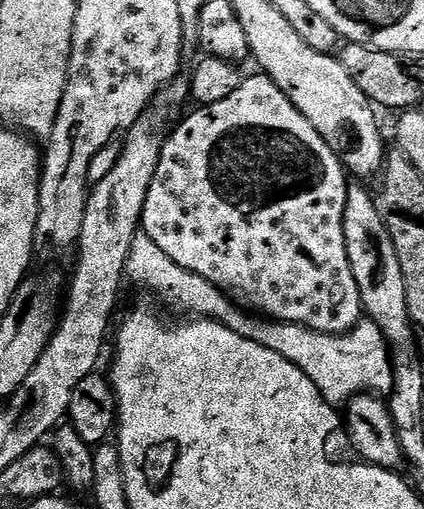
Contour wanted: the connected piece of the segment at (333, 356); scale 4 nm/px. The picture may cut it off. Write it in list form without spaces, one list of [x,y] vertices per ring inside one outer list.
[[[138,234],[130,242],[126,276],[131,283],[133,280],[138,287],[153,292],[166,307],[185,312],[185,317],[217,320],[222,326],[234,330],[234,334],[242,334],[242,338],[258,342],[258,346],[266,346],[266,350],[274,350],[274,354],[282,354],[282,358],[302,370],[327,404],[344,406],[354,396],[387,394],[392,390],[390,349],[382,330],[378,330],[372,320],[361,319],[350,331],[342,334],[315,332],[297,324],[265,322],[237,306],[228,293],[206,282],[206,278],[178,266],[174,258],[162,254],[154,238],[143,234]]]

